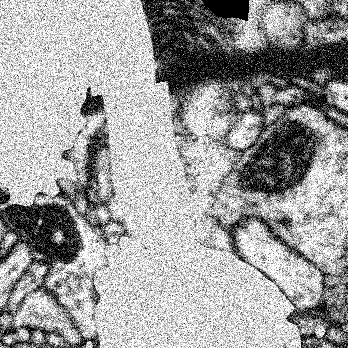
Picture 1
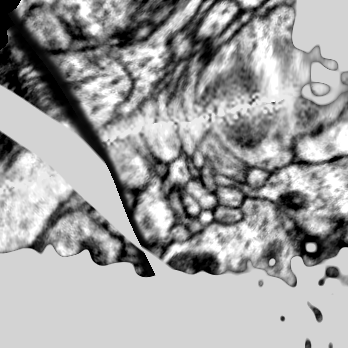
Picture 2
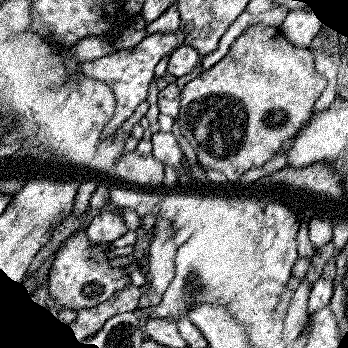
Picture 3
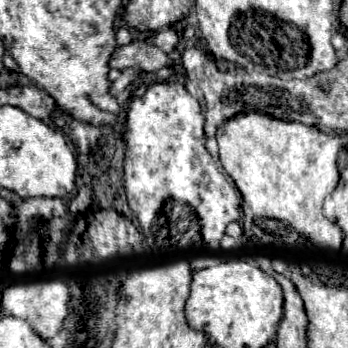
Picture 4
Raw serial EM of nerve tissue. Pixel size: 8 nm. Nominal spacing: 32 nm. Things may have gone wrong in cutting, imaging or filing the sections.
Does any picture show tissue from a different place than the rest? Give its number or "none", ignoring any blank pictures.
4

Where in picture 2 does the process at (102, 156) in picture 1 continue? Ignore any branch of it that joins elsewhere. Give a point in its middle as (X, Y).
(193, 209)

